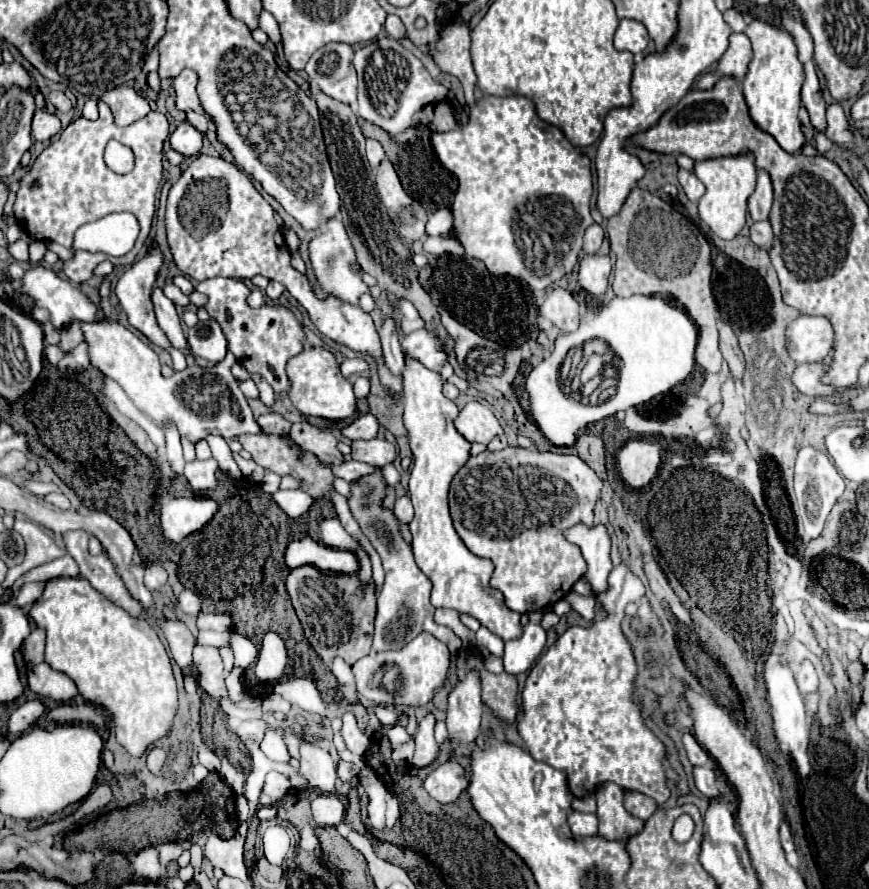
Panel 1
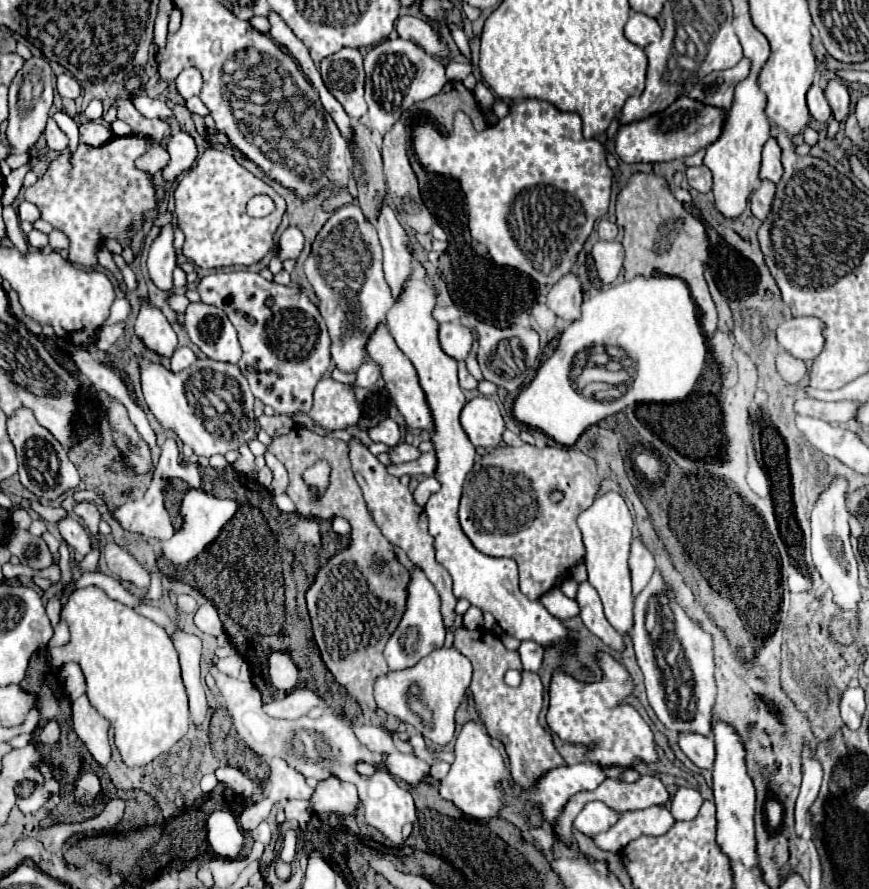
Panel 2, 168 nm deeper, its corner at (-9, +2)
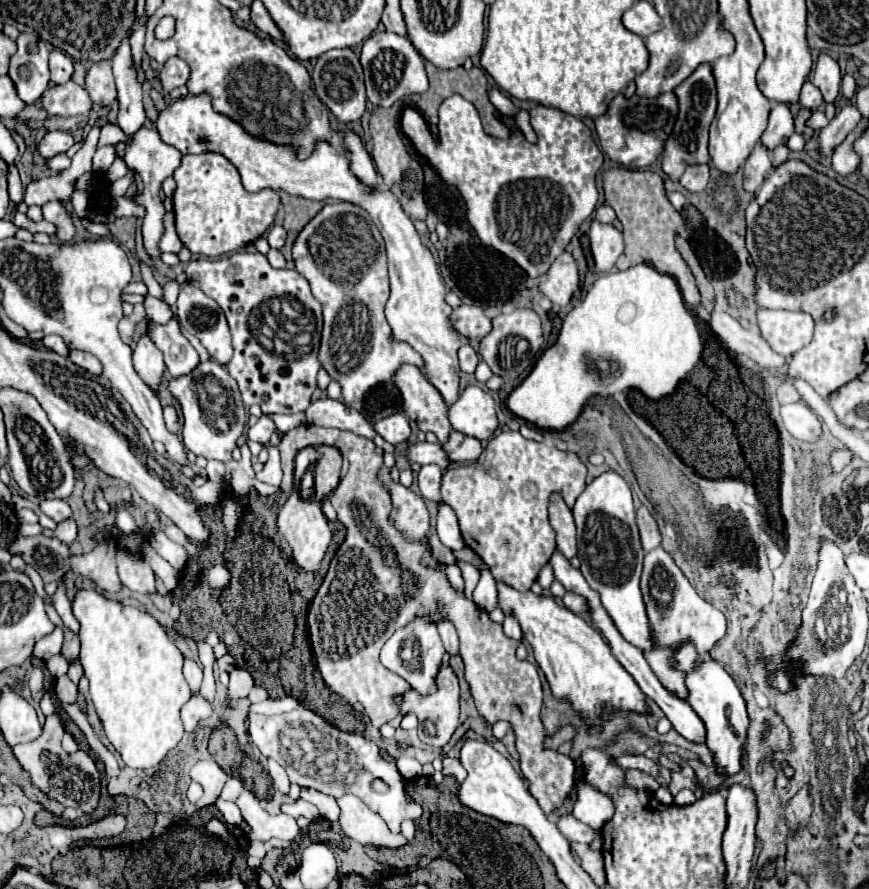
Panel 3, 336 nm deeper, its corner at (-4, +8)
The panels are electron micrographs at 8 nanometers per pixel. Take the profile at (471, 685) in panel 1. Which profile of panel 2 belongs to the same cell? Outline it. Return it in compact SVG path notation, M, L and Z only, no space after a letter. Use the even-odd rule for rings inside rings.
M468 721L456 737L456 761L450 773L440 783L440 795L452 801L464 815L474 819L498 817L506 807L506 795L514 795L516 787L512 783L510 771L498 749L490 745L490 735L484 731L484 723Z

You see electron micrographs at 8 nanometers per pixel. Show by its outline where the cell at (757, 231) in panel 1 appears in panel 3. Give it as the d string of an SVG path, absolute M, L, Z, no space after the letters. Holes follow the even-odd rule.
M757 143L753 153L749 155L749 159L743 165L743 173L745 173L743 175L745 177L743 187L745 187L745 191L747 193L757 193L757 189L765 181L765 173L769 173L771 169L773 169L773 165L771 165L769 151L761 143Z

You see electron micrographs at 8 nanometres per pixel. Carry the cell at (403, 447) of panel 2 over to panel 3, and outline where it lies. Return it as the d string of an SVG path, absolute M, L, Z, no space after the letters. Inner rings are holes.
M413 443L407 447L405 451L407 461L411 463L419 463L419 465L429 465L429 463L437 463L441 467L447 467L451 461L447 459L447 453L439 447L439 443Z

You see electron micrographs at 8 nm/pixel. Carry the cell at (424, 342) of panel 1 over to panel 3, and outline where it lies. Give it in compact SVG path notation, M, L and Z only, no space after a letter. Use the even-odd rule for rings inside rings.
M461 305L453 309L449 319L453 329L473 345L477 345L477 341L485 337L491 329L491 319L485 317L485 313L473 305Z

